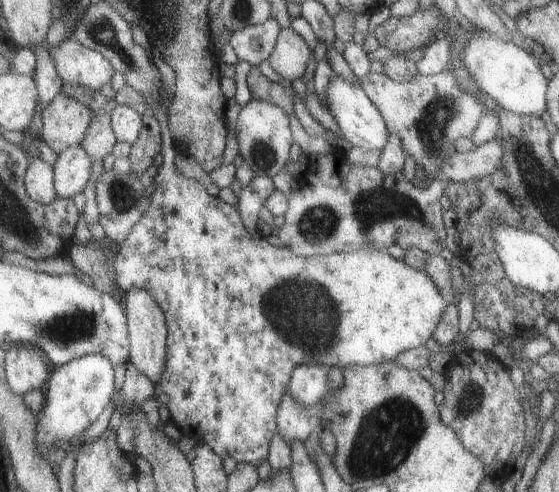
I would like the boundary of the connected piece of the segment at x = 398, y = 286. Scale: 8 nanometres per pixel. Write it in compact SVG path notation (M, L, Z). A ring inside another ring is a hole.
M151 46L151 57L153 64L161 73L162 90L160 90L160 101L155 109L150 112L157 121L161 123L161 154L162 164L158 167L158 174L152 181L156 190L151 196L151 207L149 211L139 219L139 223L133 227L131 235L119 244L119 255L115 257L115 271L118 272L119 288L123 294L134 290L135 287L145 288L158 300L163 311L166 312L168 323L168 353L166 371L163 377L154 384L154 396L162 404L166 404L173 421L180 429L182 435L192 436L198 443L210 445L213 451L220 456L233 457L237 463L249 463L259 465L267 461L270 454L271 443L278 433L278 409L279 403L286 397L290 389L292 372L295 367L303 365L329 365L344 369L350 365L379 365L381 363L393 361L399 355L410 349L421 347L427 343L427 339L434 334L439 325L439 321L446 313L447 298L443 295L442 288L435 283L434 279L426 271L413 269L404 259L395 259L387 251L377 251L373 247L350 251L337 252L334 254L314 253L309 257L297 255L287 246L275 247L267 241L263 233L251 233L247 231L246 223L243 223L241 212L236 204L229 205L218 196L211 196L207 193L205 184L199 183L195 179L185 177L175 165L175 155L178 154L174 137L168 121L168 106L175 95L176 74L174 70L162 59L157 48Z

